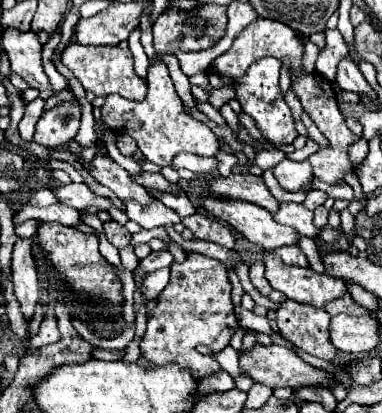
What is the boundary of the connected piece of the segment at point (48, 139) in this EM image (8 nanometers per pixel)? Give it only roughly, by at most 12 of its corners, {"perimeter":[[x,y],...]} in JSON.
{"perimeter":[[80,103],[42,113],[34,142],[62,147],[80,127]]}

